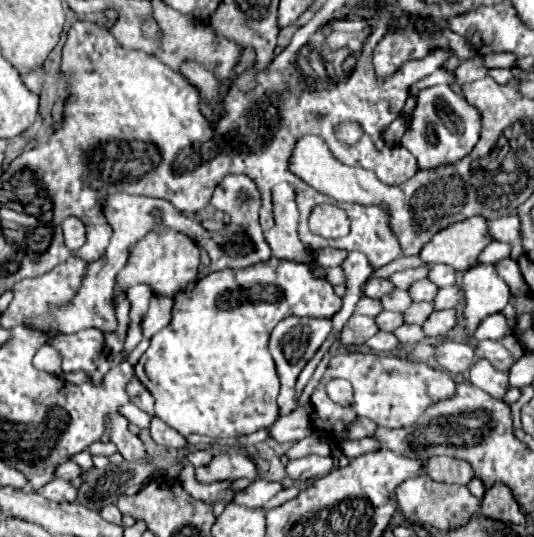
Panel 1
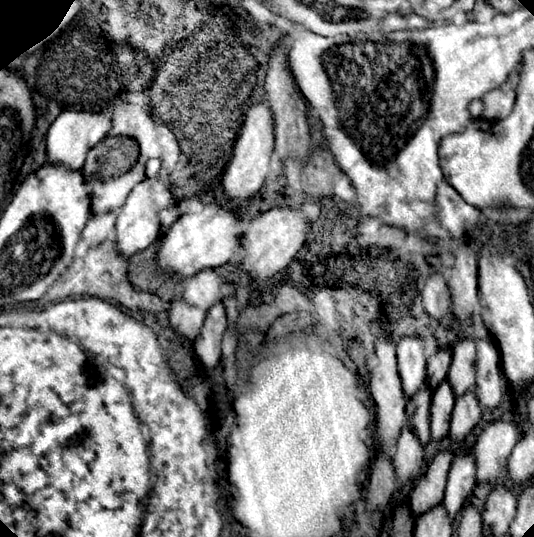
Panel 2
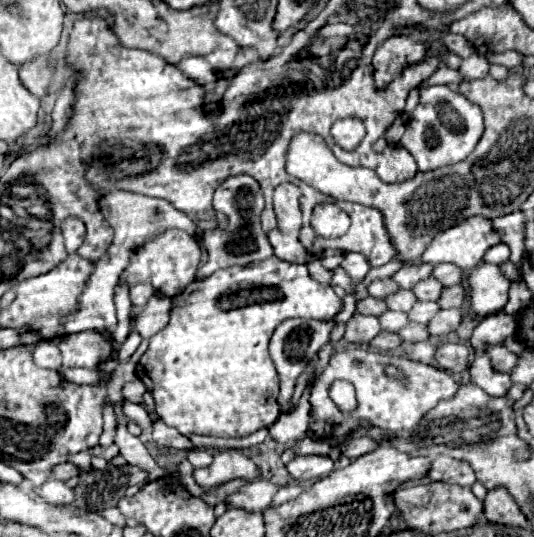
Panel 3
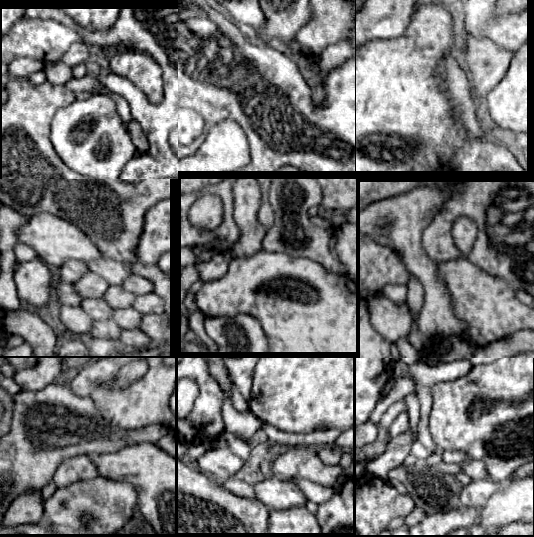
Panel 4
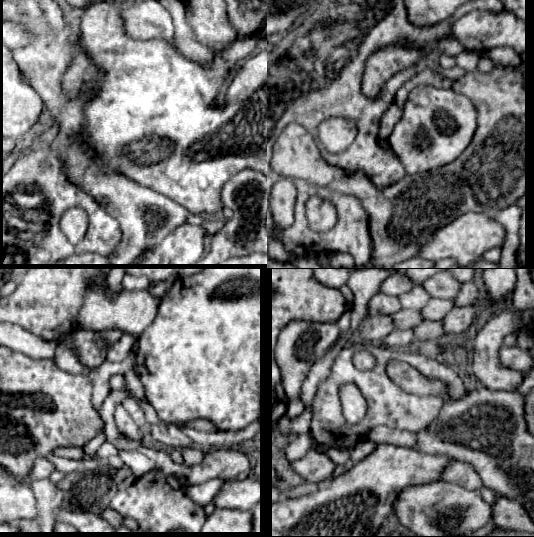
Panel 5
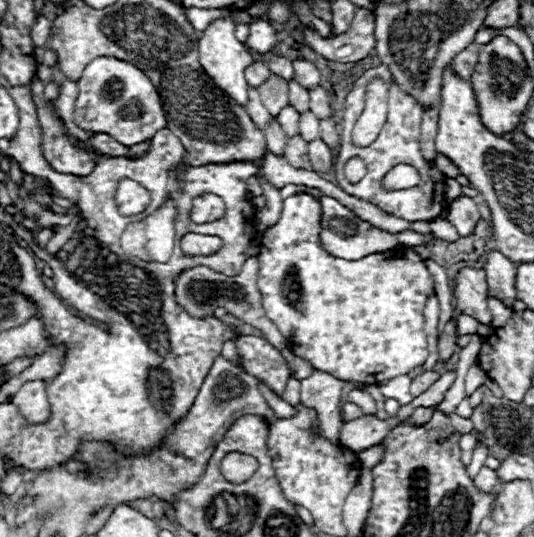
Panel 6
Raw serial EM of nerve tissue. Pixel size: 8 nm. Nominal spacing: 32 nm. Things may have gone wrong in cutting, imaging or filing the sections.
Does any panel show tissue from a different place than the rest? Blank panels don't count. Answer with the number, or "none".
2

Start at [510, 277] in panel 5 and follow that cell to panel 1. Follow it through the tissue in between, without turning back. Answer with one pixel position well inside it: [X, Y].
[485, 294]

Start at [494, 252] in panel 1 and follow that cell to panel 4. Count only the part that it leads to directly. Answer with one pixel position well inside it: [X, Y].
[23, 253]

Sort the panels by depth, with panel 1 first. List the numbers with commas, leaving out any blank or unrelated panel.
1, 3, 4, 5, 6

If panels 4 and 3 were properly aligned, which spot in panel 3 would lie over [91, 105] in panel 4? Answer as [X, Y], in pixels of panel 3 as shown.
[443, 96]

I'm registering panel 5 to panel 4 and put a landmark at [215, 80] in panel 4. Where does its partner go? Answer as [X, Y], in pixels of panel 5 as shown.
[307, 87]

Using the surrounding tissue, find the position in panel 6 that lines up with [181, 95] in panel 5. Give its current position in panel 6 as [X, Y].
[104, 367]

